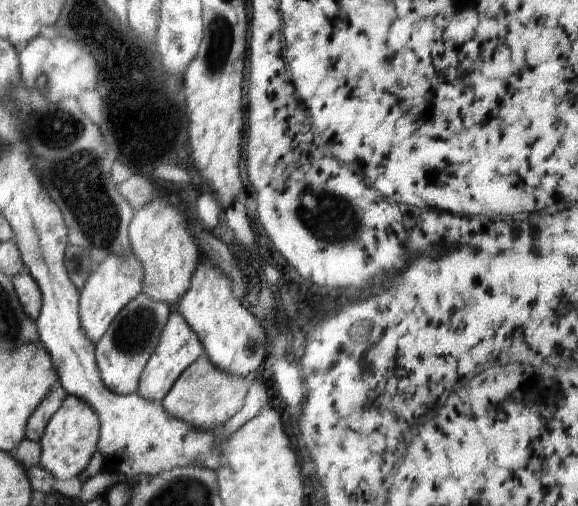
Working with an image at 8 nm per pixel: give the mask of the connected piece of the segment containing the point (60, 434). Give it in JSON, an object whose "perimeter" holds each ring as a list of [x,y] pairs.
{"perimeter":[[[67,395],[57,412],[49,419],[40,440],[41,454],[39,466],[45,468],[54,480],[71,480],[78,477],[95,454],[100,437],[98,414],[84,400]]]}

